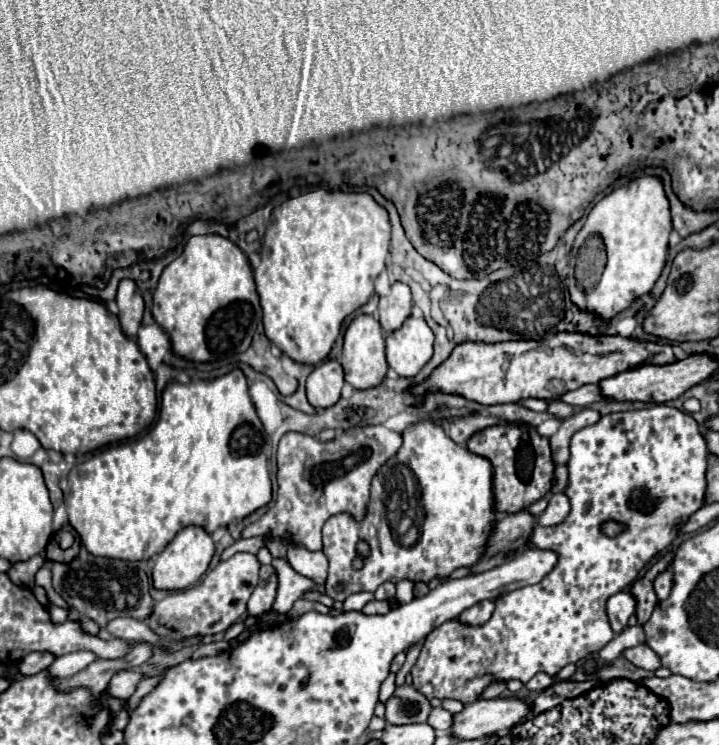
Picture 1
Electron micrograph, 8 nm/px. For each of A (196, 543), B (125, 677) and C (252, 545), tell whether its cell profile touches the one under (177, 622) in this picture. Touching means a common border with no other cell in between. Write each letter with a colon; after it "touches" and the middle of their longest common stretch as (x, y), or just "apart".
A: touches (187, 587)
B: apart
C: touches (237, 553)

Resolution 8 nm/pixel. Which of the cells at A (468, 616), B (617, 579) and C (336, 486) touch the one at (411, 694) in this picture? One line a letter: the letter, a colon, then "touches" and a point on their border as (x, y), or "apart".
A: apart
B: touches (421, 692)
C: apart

